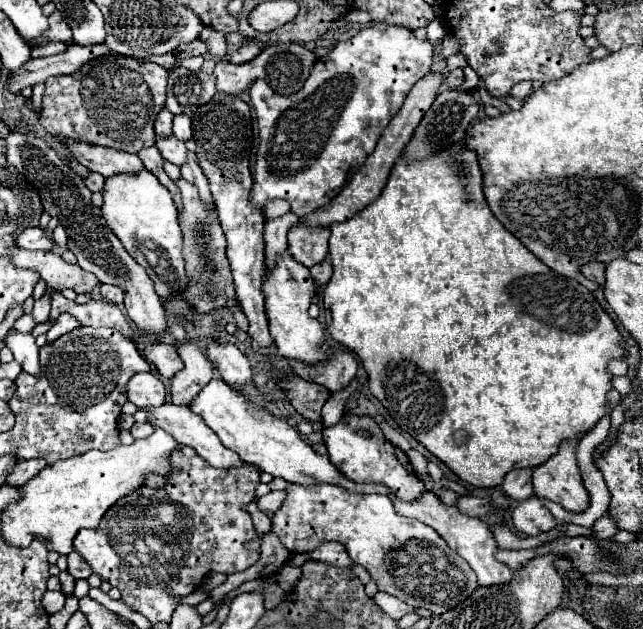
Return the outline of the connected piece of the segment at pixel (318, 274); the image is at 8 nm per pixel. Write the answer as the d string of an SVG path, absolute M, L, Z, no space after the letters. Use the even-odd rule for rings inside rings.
M326 256L326 258L324 258L324 262L320 262L320 264L312 266L312 268L310 268L310 272L312 272L314 280L318 282L318 286L328 284L328 280L332 278L332 262L330 262L330 256Z

